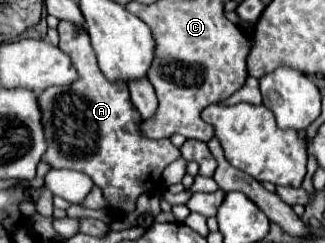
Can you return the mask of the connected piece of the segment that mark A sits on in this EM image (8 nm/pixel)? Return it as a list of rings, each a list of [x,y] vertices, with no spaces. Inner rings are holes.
[[[60,21],[58,33],[58,47],[72,57],[80,79],[66,89],[50,87],[38,95],[44,135],[48,141],[48,151],[42,159],[54,169],[74,169],[86,173],[92,183],[102,189],[112,209],[128,215],[136,209],[138,195],[158,191],[162,171],[180,157],[180,149],[172,145],[170,139],[150,141],[140,135],[138,125],[142,119],[130,103],[126,83],[110,83],[102,71],[98,71],[96,55],[84,27]]]

